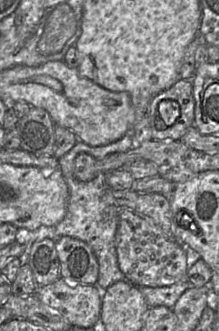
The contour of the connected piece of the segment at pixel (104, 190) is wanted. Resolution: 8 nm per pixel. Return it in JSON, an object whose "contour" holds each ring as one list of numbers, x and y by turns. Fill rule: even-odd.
{"contour":[[126,134,121,139,104,146,90,146,82,141,78,141,69,152,58,159,59,169,68,186,69,199,65,217,54,227,54,231,58,237,73,237,89,245,98,260,99,273,96,286,100,289,101,293,114,283,127,280,119,268,115,245,118,216,122,207,113,204,113,189,107,184,105,173,100,173,94,179,87,182,82,182,74,177,75,158,80,153,86,153,96,159,103,159,110,154,127,152,134,145,135,141,131,134]]}

